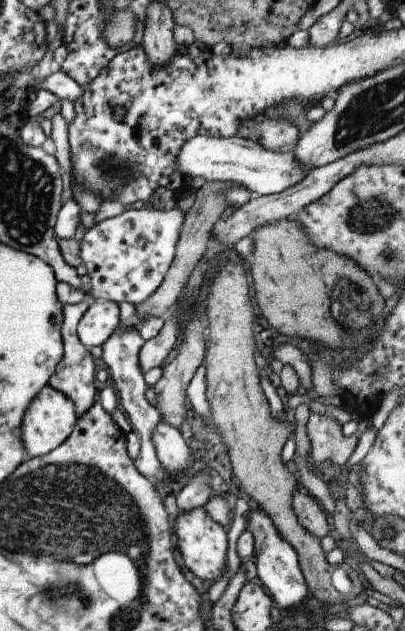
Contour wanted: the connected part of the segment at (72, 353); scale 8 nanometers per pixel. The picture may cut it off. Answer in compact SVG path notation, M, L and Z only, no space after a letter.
M85 300L77 304L68 304L62 307L60 337L62 340L63 356L61 361L59 361L58 367L55 369L54 375L48 382L48 385L52 389L59 391L59 394L62 394L64 397L67 397L67 400L70 400L77 417L86 413L89 407L93 406L98 396L97 387L93 385L96 375L92 356L78 341L76 335L76 326L78 325L79 319L83 316L83 313L87 310L88 305L88 300Z

